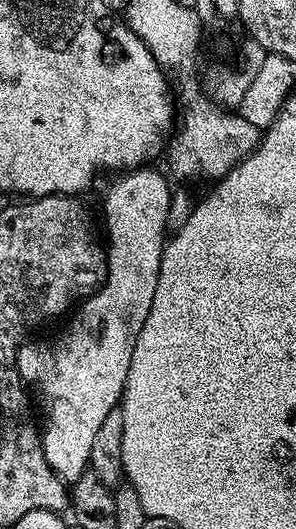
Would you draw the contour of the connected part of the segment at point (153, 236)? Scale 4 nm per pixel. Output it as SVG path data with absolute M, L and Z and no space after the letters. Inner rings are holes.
M151 166L126 171L115 176L104 195L104 223L108 226L106 254L108 257L108 277L100 290L88 296L75 308L71 316L72 324L57 337L53 343L20 344L16 353L16 368L21 379L33 392L40 394L40 403L44 406L44 419L40 444L44 450L50 469L59 479L72 485L82 473L89 470L90 448L94 446L94 436L106 418L106 413L117 410L121 402L126 377L130 373L130 357L134 357L134 345L150 305L154 305L154 289L158 289L158 269L166 242L164 230L169 230L167 214L170 213L170 201L173 188Z

